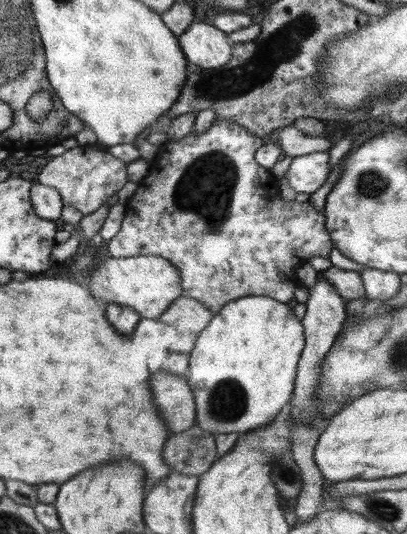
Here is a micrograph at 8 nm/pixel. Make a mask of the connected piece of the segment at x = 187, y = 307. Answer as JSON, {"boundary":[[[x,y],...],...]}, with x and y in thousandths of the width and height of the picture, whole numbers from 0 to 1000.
{"boundary":[[[445,552],[423,564],[391,594],[391,599],[428,612],[442,627],[440,639],[418,646],[420,657],[464,663],[479,650],[484,627],[514,609],[521,590],[482,560]]]}

